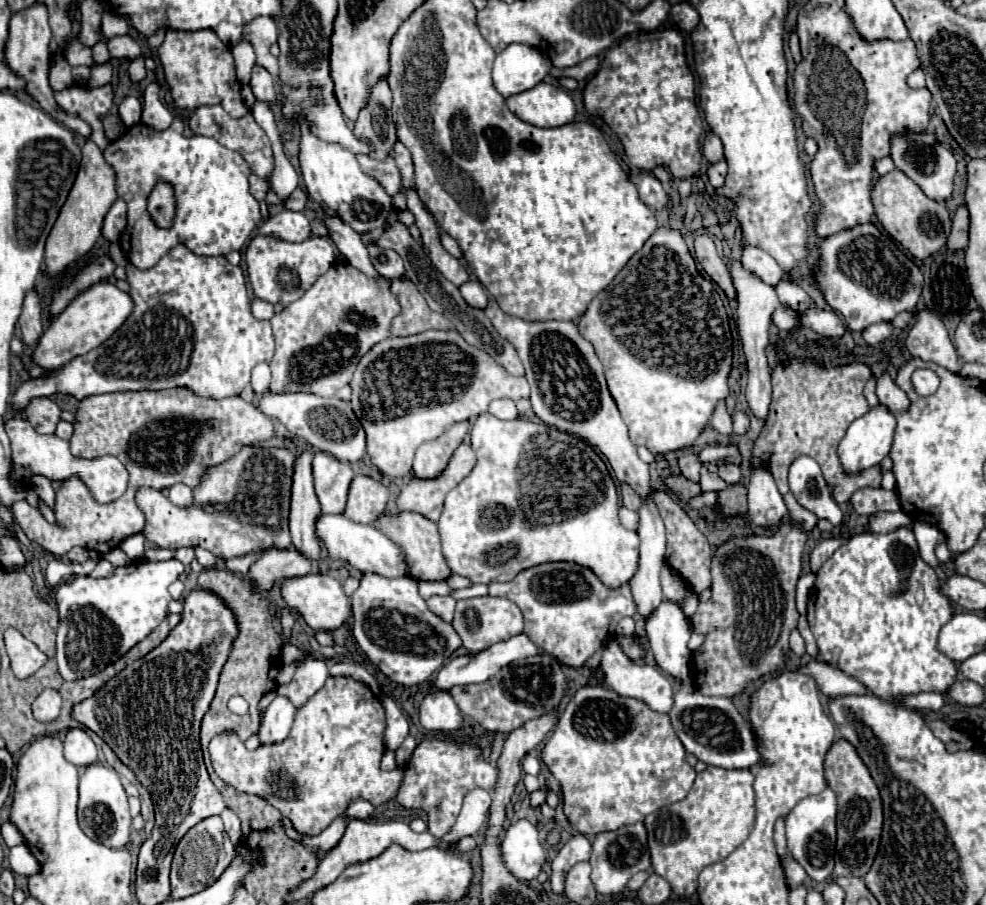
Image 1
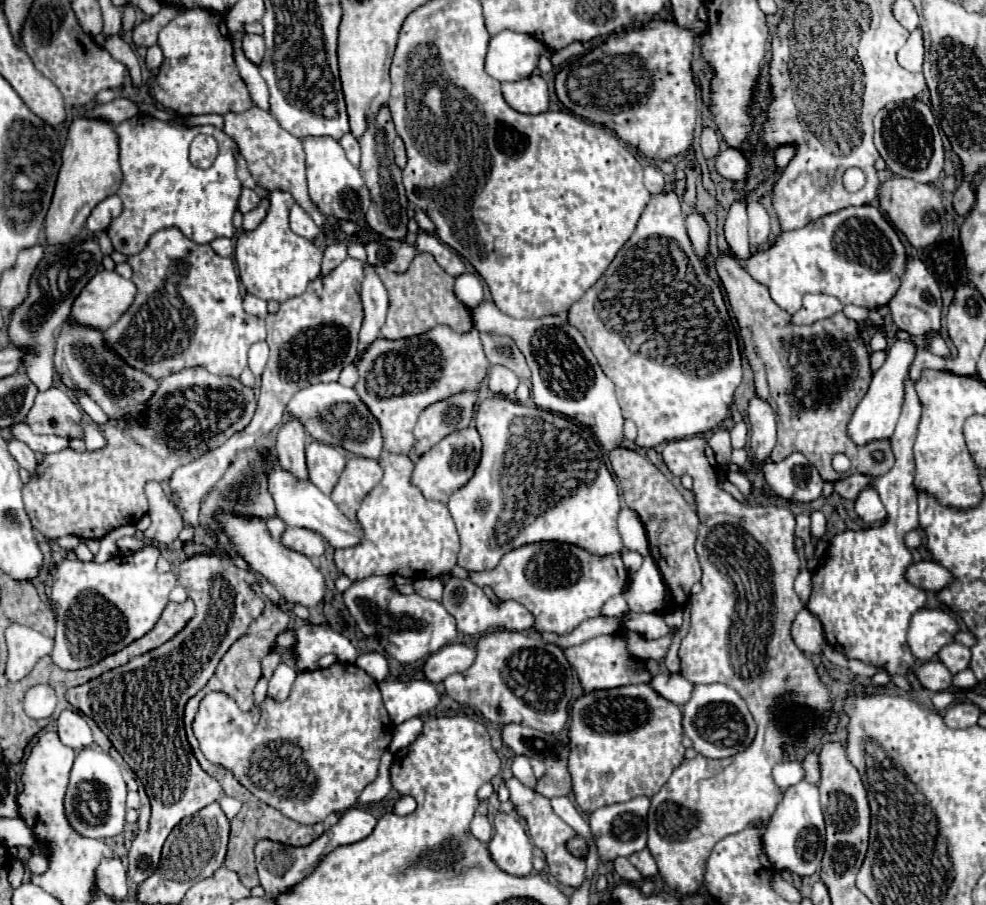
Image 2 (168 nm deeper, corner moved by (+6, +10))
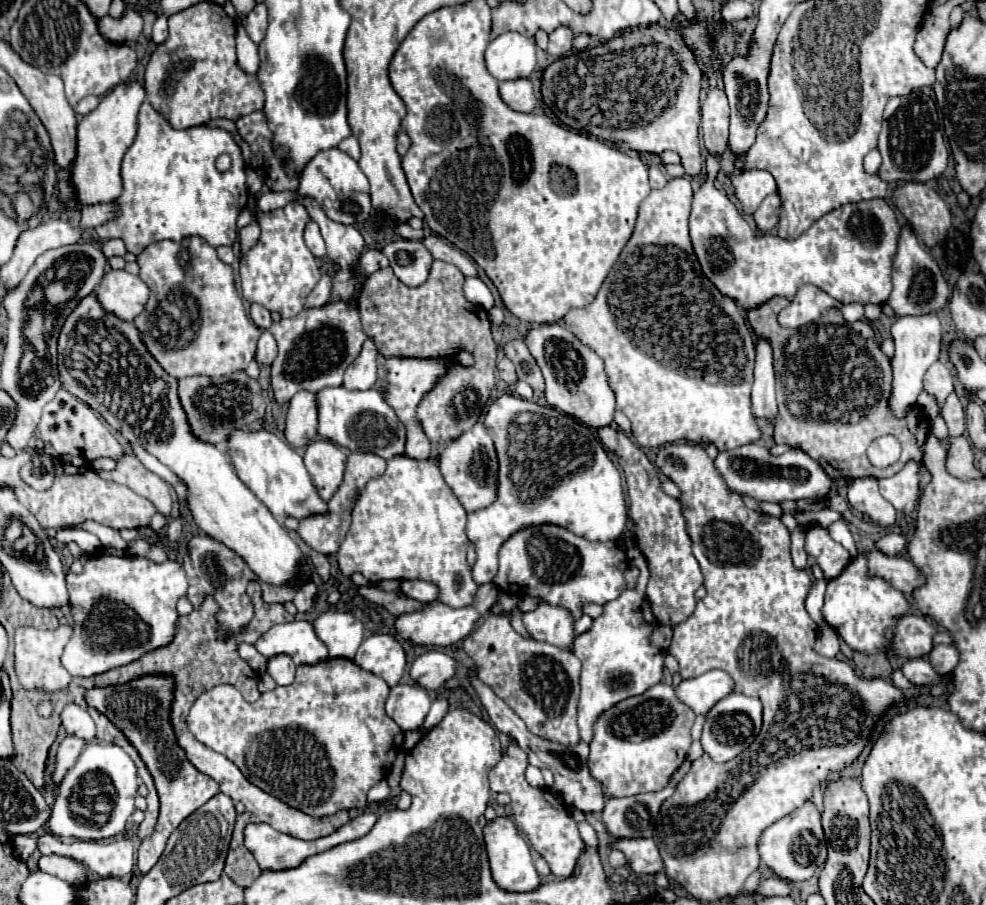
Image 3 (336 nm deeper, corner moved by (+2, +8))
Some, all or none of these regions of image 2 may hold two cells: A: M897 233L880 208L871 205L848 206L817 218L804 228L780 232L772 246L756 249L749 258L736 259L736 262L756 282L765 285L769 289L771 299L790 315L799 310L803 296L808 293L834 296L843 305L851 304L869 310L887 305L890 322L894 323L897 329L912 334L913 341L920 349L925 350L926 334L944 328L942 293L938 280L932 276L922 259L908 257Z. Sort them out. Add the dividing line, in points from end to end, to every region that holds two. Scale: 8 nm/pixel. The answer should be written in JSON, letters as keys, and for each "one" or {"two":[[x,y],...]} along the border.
{"A":{"two":[[908,257],[898,288],[885,304]]}}

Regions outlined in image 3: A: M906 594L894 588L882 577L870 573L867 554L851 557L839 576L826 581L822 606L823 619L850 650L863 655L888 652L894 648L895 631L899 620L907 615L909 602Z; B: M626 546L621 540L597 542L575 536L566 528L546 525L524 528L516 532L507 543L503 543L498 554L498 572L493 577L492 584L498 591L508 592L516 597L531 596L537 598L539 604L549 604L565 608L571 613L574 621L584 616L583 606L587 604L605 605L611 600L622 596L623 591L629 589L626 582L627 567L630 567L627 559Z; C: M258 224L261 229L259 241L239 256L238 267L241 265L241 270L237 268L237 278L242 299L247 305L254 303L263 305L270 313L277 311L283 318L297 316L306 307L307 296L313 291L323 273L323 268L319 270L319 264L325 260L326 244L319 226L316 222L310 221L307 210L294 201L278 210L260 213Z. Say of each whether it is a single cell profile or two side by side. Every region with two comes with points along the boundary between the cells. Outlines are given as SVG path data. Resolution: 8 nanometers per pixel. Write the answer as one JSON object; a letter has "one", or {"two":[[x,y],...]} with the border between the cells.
{"A":"one","B":"one","C":{"two":[[310,221],[303,229],[304,244],[321,261]]}}

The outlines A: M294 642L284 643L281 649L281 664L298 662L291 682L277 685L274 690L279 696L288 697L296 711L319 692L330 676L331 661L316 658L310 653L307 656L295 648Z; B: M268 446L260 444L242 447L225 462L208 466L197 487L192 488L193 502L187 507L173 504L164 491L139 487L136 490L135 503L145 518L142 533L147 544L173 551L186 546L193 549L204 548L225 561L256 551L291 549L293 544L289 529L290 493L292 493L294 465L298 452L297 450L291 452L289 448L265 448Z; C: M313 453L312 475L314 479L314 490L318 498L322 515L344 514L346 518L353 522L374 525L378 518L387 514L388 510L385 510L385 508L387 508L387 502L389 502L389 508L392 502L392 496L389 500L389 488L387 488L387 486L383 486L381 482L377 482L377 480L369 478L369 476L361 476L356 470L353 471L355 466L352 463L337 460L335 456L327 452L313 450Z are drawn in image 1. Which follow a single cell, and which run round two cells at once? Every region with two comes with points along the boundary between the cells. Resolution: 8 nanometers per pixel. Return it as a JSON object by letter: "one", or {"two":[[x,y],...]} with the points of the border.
{"A":"one","B":"one","C":{"two":[[357,474],[350,482],[344,513]]}}

